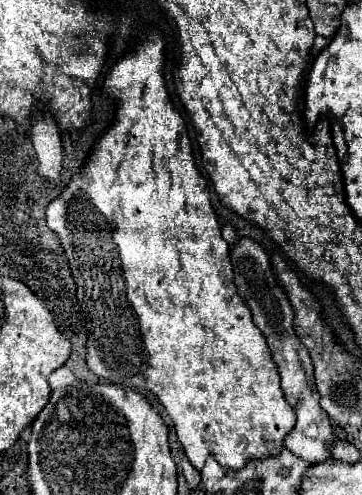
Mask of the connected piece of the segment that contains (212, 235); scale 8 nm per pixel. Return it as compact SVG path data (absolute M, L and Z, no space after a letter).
M146 26L144 36L136 44L136 48L132 52L128 52L124 58L120 58L110 68L110 74L104 80L104 92L118 102L114 124L96 142L84 168L74 174L68 188L64 188L62 194L48 204L46 220L48 220L50 230L58 238L62 238L62 246L66 250L66 258L70 262L70 270L72 270L74 282L76 282L76 296L82 306L84 318L88 320L88 326L86 326L88 328L88 354L86 354L88 368L112 384L126 386L126 388L132 386L138 390L150 390L152 394L156 394L176 428L176 436L182 444L186 458L198 472L202 470L208 454L212 454L220 466L238 470L254 458L258 460L258 458L278 456L284 448L286 434L296 424L296 414L294 414L292 406L286 402L284 392L280 388L280 374L278 374L278 368L268 350L266 338L254 326L252 314L236 290L228 242L220 234L220 224L218 224L216 212L210 204L208 182L194 166L194 156L192 156L192 148L190 148L190 138L186 134L186 124L184 124L180 112L168 100L162 68L164 68L164 38L158 30L154 30L152 26Z

